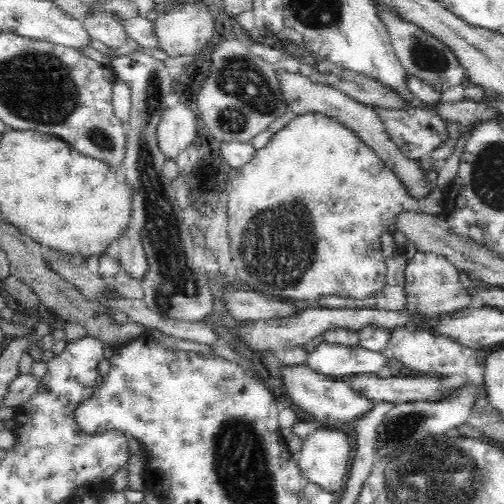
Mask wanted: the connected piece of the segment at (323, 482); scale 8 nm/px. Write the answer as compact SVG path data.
M316 428L316 432L311 432L304 438L301 450L295 457L304 482L316 484L326 492L338 492L340 488L343 490L348 476L350 450L348 438L342 432Z

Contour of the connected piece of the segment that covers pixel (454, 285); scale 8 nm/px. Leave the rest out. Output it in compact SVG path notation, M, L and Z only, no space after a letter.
M417 251L412 258L408 259L406 293L408 293L407 308L423 316L459 312L459 310L470 306L470 298L465 296L463 287L459 282L459 271L446 258L434 252Z

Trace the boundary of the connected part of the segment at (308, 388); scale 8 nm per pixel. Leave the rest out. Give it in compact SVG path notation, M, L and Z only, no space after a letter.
M307 365L286 366L281 372L281 377L292 401L312 414L318 422L328 420L328 426L350 424L350 422L362 420L370 410L374 410L377 403L364 396L360 391L356 391L354 387L348 386L345 381L316 374Z

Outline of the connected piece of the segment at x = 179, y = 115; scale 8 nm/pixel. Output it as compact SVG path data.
M181 101L164 111L157 128L157 139L166 157L175 158L198 142L196 126L199 116L195 111L195 106Z

